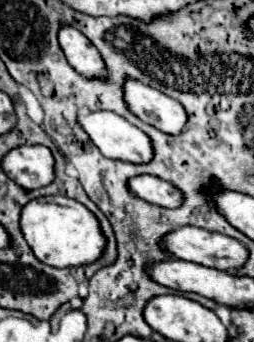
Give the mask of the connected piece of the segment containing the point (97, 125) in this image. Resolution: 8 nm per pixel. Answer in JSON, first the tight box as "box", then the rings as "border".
{"box":[77,111,151,163],"border":[[[79,111],[77,123],[109,159],[131,163],[147,163],[151,159],[147,135],[113,111]]]}

